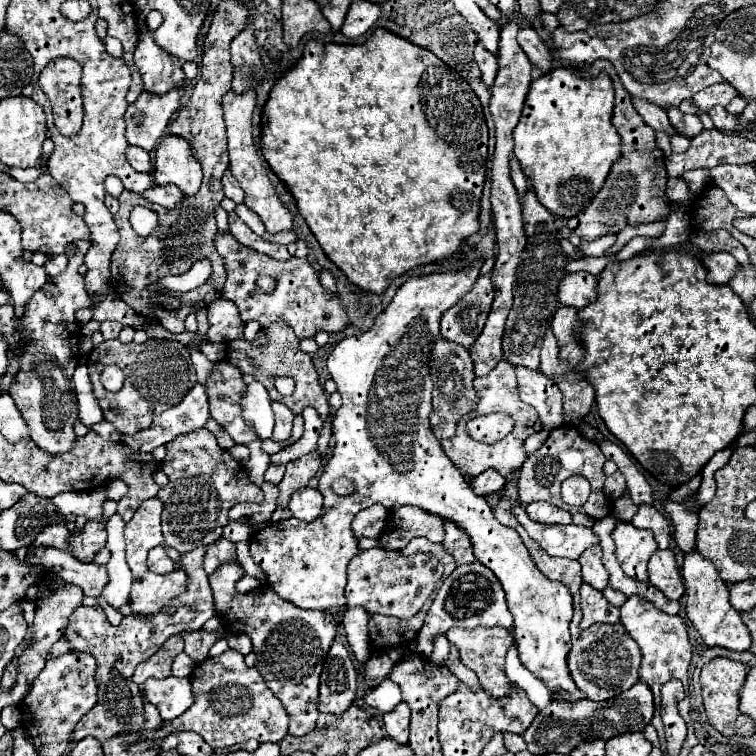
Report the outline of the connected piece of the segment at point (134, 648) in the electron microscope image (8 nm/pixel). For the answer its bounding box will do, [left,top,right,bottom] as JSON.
[65,547,215,745]

